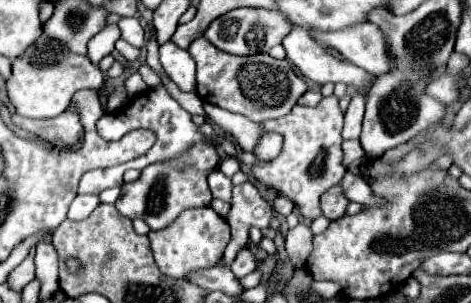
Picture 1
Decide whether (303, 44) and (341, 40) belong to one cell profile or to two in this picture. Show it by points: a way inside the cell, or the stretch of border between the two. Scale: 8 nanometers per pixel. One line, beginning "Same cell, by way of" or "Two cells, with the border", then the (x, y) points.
Two cells, with the border (311, 33), (312, 38), (315, 39), (315, 41), (317, 41), (319, 45), (322, 45), (325, 48)

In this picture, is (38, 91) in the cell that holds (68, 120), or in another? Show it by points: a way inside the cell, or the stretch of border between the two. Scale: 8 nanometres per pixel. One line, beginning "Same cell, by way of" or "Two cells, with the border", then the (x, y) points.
Two cells, with the border (14, 114), (28, 118), (48, 119), (57, 117), (57, 115), (68, 109)

